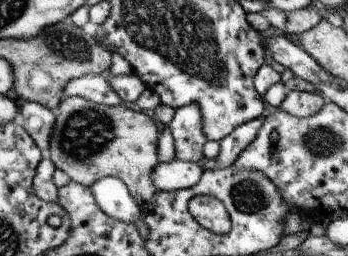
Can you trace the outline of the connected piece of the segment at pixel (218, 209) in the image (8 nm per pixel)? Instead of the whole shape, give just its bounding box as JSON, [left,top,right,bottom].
[187,195,231,234]

